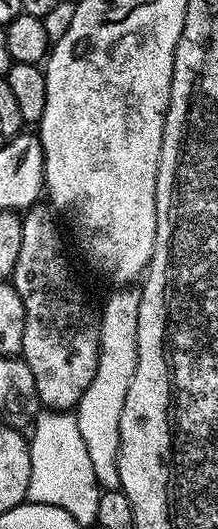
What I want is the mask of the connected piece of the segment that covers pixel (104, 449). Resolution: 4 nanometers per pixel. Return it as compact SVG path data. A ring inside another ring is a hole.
M122 286L119 292L114 292L106 300L106 305L100 308L100 346L96 374L92 374L92 382L88 390L80 398L76 409L80 434L84 437L84 446L88 446L88 459L92 461L92 470L98 479L99 489L120 489L120 470L118 455L120 454L120 413L124 410L124 397L128 394L128 386L132 386L132 378L136 374L138 361L138 315L140 314L141 291L137 287Z

